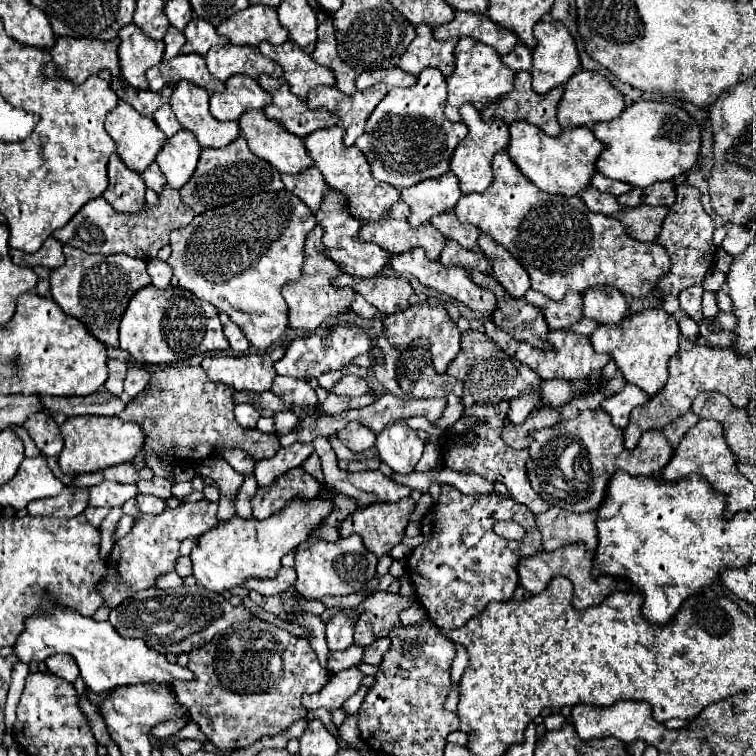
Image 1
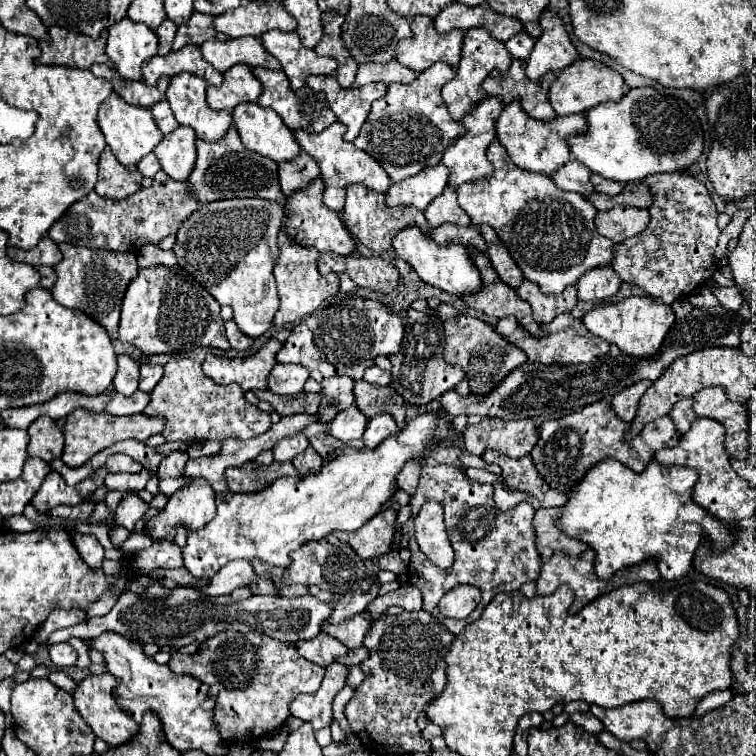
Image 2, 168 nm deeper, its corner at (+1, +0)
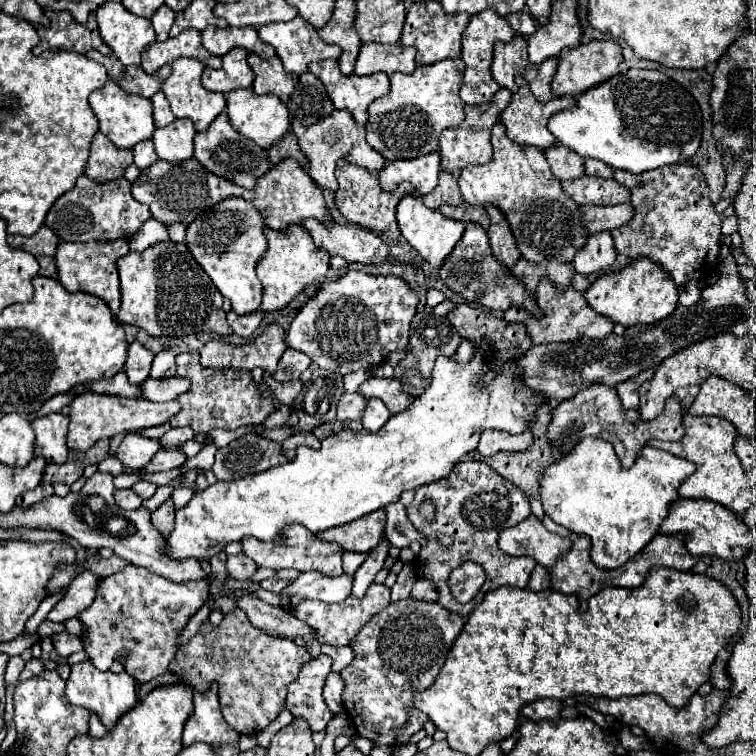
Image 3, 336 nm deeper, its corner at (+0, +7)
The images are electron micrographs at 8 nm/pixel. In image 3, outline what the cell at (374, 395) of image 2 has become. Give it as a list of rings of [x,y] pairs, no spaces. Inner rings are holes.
[[[368,379],[360,385],[360,393],[364,397],[382,399],[392,413],[400,413],[410,405],[408,393],[404,393],[402,385],[396,379]]]

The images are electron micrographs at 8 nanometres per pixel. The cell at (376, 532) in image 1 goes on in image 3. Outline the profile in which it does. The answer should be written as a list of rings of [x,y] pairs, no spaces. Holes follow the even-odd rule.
[[[380,509],[352,523],[340,525],[336,529],[320,531],[318,539],[328,543],[338,543],[344,551],[368,553],[372,547],[376,547],[380,535],[384,535],[384,527],[386,527],[386,511]]]

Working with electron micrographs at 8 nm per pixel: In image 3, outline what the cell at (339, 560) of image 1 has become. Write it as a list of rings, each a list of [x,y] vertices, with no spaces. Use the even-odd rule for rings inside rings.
[[[288,525],[282,529],[282,541],[258,541],[252,537],[242,539],[242,553],[248,555],[258,567],[268,567],[274,571],[280,569],[296,569],[296,571],[322,571],[324,575],[340,575],[342,573],[342,551],[336,547],[336,543],[324,543],[320,541],[312,531],[308,531],[304,525]]]

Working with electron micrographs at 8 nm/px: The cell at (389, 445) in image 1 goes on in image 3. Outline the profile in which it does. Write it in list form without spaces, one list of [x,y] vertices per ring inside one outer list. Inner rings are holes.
[[[368,399],[366,407],[364,407],[364,415],[362,415],[362,425],[364,425],[364,429],[374,433],[390,419],[390,415],[392,413],[380,399]]]

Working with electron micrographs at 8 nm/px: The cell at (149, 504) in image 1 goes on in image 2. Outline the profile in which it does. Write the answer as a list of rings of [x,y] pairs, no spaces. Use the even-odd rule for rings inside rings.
[[[129,494],[129,496],[125,496],[125,498],[121,500],[121,504],[117,506],[115,520],[117,520],[123,528],[133,530],[135,522],[137,522],[139,518],[143,518],[147,510],[149,510],[149,504],[147,504],[147,502],[143,502],[137,494]]]

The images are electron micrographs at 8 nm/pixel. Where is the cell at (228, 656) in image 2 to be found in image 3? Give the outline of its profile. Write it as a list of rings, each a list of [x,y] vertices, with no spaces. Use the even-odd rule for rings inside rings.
[[[234,609],[224,615],[218,627],[206,619],[198,633],[178,649],[170,661],[170,673],[176,673],[194,689],[208,689],[216,681],[226,723],[240,735],[256,735],[284,709],[286,687],[308,659],[308,651],[252,627],[244,611]]]

